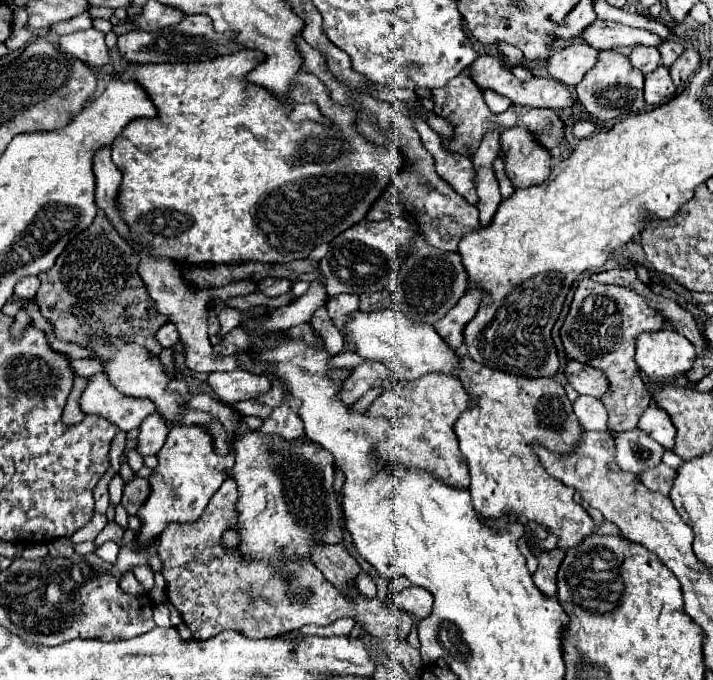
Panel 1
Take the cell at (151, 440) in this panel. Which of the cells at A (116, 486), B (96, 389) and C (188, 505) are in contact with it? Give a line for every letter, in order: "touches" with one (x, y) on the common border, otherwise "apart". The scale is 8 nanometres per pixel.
A: apart
B: touches (146, 417)
C: touches (165, 440)

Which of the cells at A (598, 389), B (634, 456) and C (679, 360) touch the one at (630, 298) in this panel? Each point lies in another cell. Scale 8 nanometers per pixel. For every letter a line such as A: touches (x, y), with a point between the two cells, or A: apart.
A: touches (596, 368)
B: touches (627, 430)
C: touches (635, 349)

